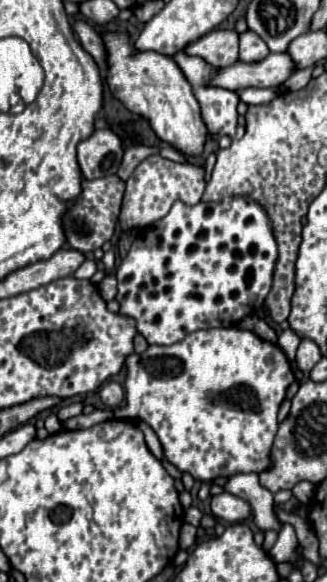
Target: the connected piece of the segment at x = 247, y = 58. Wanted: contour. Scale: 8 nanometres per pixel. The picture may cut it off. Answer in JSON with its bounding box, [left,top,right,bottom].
[240,32,270,62]

